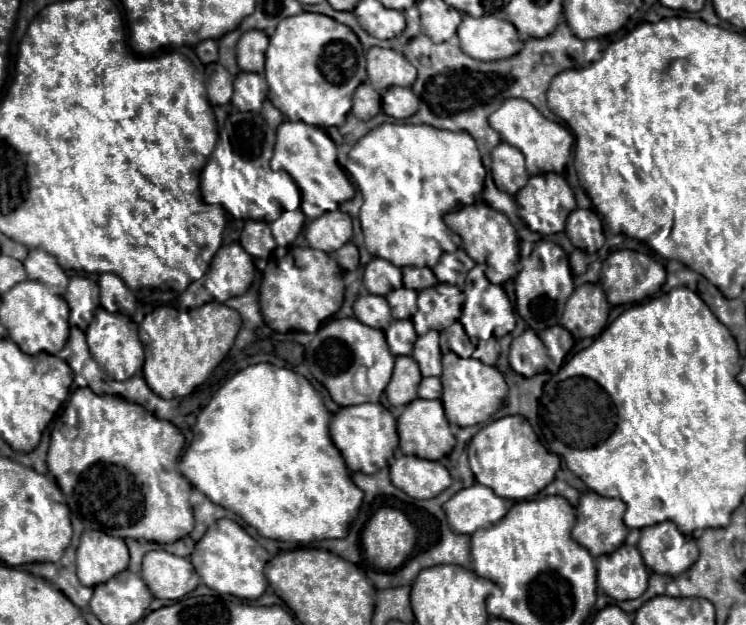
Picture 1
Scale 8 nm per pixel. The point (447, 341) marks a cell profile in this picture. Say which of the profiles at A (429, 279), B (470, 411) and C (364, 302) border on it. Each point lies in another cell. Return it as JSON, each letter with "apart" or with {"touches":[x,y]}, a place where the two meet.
{"A":"apart","B":{"touches":[457,354]},"C":"apart"}

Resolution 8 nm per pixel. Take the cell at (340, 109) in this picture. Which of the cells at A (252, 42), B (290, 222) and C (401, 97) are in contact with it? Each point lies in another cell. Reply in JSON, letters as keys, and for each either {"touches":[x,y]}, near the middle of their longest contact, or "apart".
{"A":{"touches":[264,55]},"B":"apart","C":"apart"}

